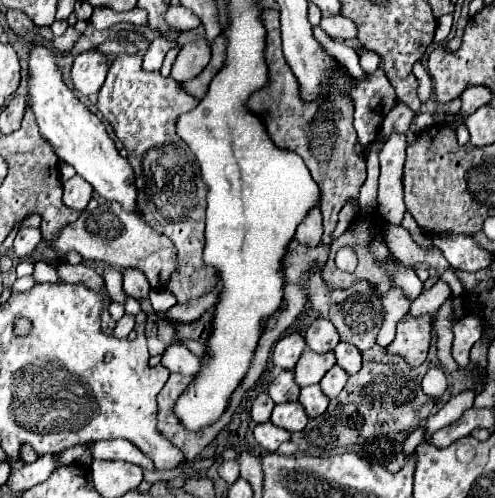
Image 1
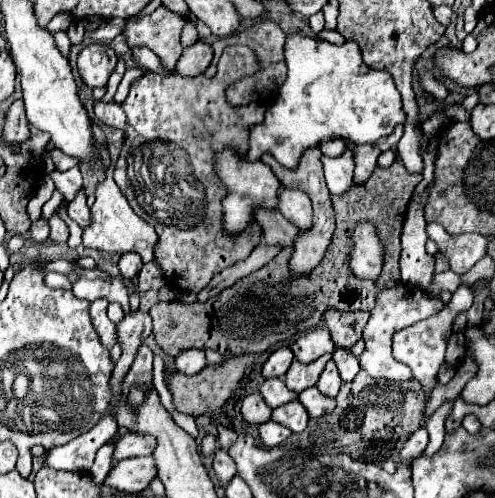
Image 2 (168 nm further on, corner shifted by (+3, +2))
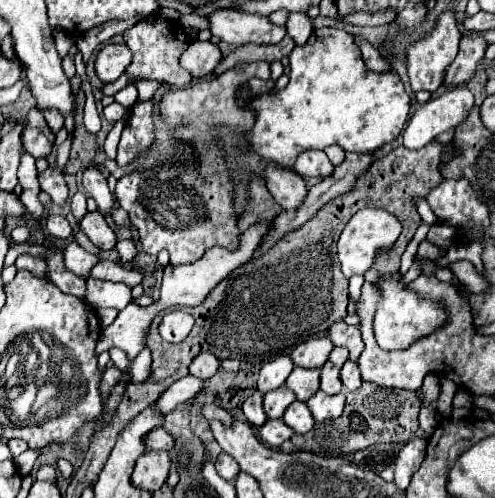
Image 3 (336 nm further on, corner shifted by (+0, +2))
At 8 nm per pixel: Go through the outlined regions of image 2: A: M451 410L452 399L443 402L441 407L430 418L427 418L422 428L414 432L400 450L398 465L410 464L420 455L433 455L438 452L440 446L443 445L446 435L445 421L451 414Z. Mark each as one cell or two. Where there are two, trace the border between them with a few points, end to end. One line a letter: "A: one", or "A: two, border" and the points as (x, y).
A: two, border (423, 426), (427, 432), (427, 444), (422, 451), (423, 454)

